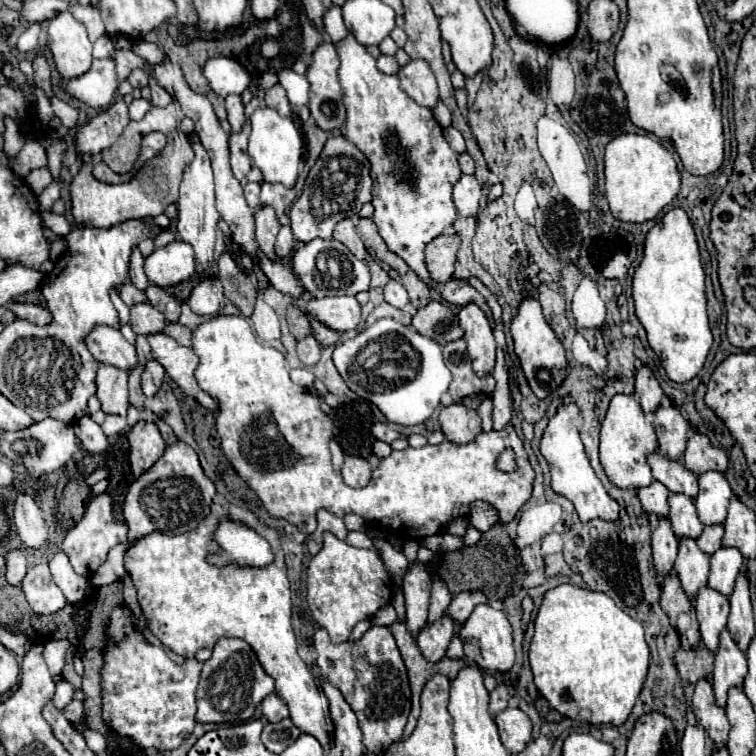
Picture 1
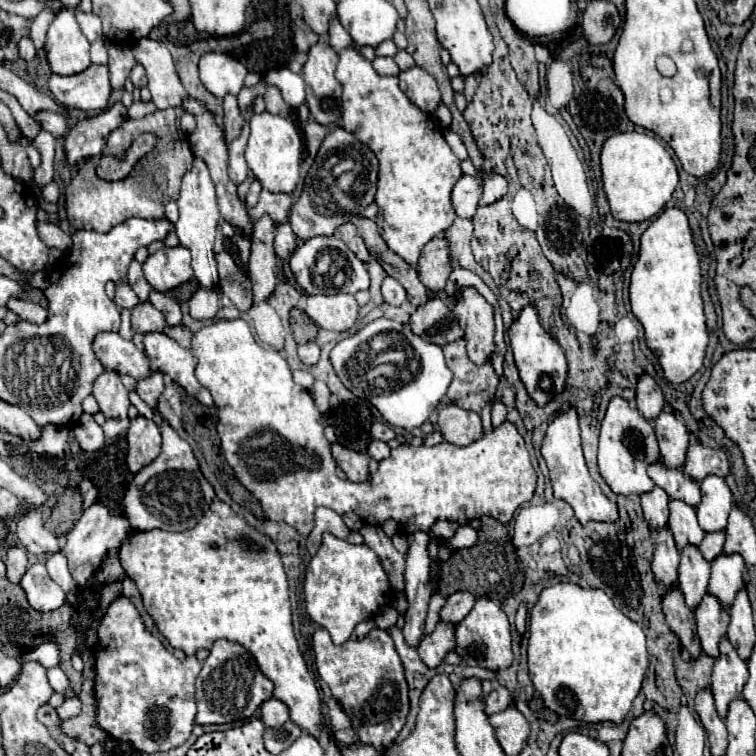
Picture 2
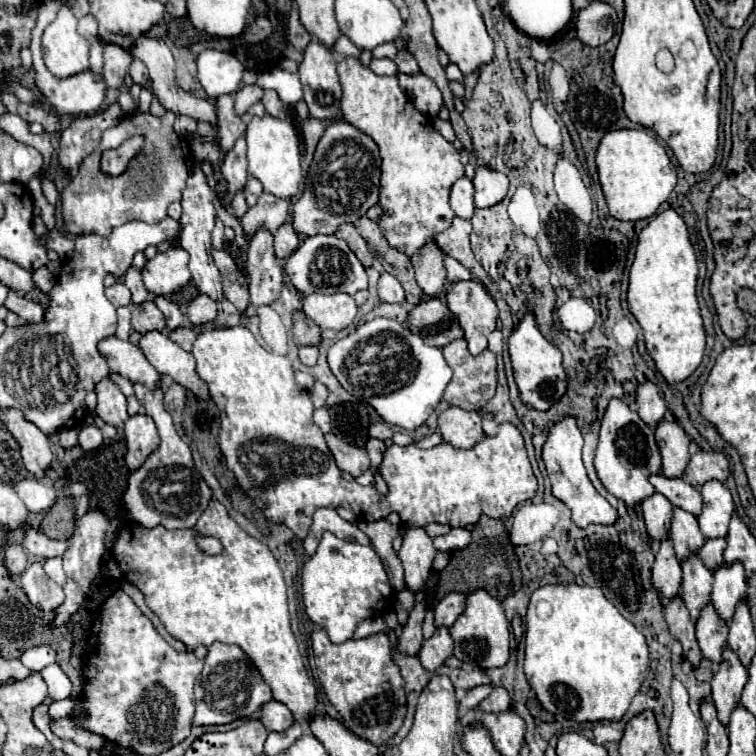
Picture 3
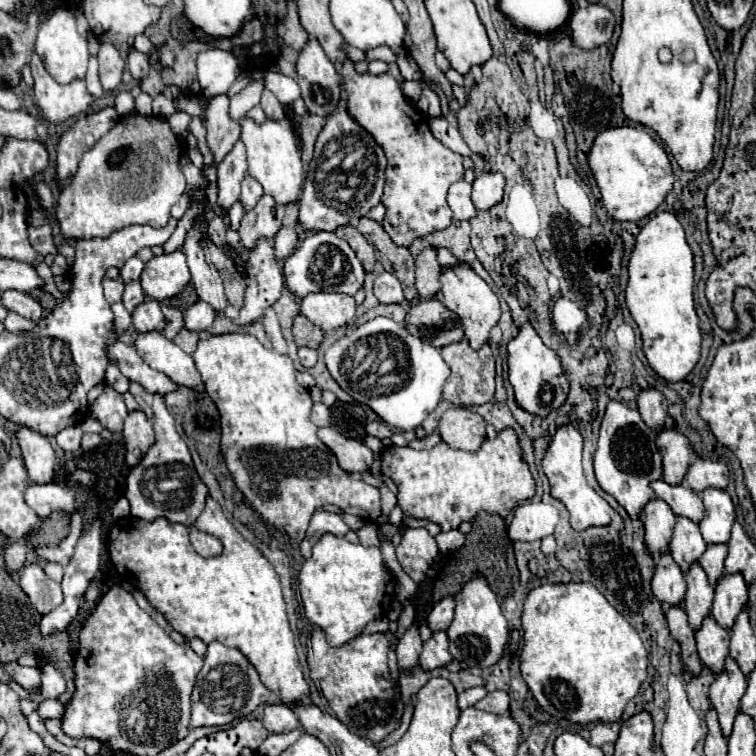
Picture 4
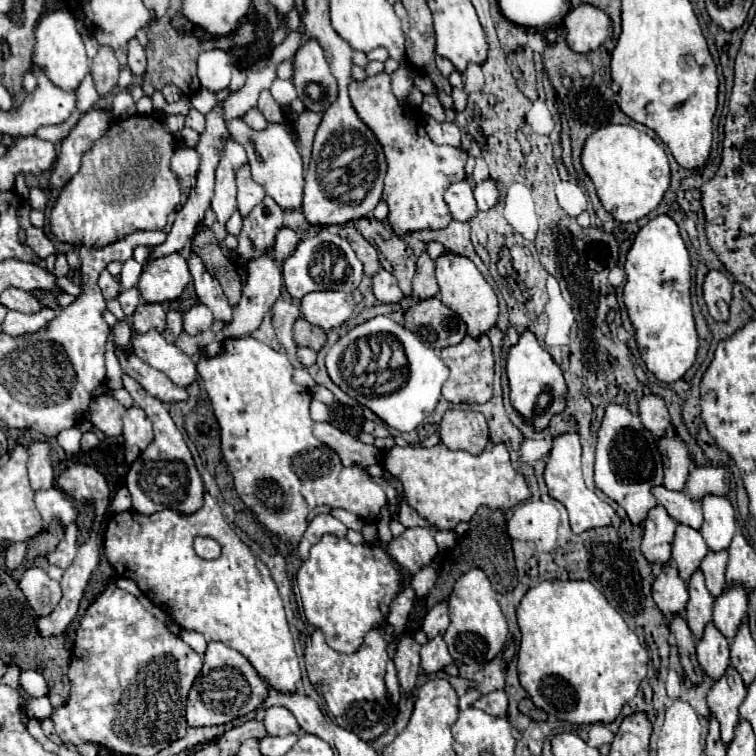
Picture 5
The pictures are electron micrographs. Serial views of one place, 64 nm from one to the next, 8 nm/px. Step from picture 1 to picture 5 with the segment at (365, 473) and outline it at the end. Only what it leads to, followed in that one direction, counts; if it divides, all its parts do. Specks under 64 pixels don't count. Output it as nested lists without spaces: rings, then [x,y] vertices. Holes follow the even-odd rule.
[[[314,422],[312,432],[320,442],[324,442],[332,450],[336,450],[336,454],[340,456],[344,466],[358,464],[358,466],[366,468],[366,466],[382,462],[382,452],[376,446],[362,444],[354,436],[340,432],[336,426],[332,426],[328,422]]]

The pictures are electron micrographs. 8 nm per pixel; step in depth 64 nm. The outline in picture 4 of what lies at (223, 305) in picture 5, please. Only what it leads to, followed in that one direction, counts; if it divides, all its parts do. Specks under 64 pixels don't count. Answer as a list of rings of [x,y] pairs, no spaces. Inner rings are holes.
[[[200,214],[200,218],[196,218],[194,228],[186,236],[182,252],[188,258],[188,268],[190,268],[192,282],[194,282],[198,298],[208,302],[216,312],[224,312],[226,306],[228,306],[228,300],[224,296],[222,278],[220,278],[220,274],[218,274],[218,270],[214,266],[206,264],[204,250],[200,246],[200,238],[196,236],[196,230],[198,230],[200,222],[204,222],[204,214]]]

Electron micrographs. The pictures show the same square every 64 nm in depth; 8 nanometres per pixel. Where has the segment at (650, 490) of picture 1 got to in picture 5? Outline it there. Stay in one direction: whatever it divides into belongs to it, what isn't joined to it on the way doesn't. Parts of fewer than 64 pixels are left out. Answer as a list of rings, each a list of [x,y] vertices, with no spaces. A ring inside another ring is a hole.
[[[656,506],[648,512],[644,522],[642,554],[650,564],[666,564],[672,558],[672,540],[676,532],[676,522],[668,518],[668,512],[662,506]]]

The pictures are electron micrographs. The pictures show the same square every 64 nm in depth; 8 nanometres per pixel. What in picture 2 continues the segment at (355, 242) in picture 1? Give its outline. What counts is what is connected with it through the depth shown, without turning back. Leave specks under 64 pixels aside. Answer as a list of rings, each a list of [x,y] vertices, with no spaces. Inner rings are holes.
[[[348,222],[348,224],[340,226],[334,236],[340,238],[340,240],[344,240],[344,242],[348,244],[348,248],[350,248],[362,262],[368,262],[368,260],[370,260],[370,254],[368,254],[368,250],[366,250],[366,244],[364,244],[362,236],[356,232],[356,226],[354,226],[354,224]]]

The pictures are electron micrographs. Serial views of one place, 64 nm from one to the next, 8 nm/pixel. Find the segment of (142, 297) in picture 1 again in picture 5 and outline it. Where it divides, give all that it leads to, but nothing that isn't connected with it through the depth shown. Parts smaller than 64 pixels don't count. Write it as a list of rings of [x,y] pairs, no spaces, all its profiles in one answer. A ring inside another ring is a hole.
[[[104,270],[104,272],[100,274],[100,278],[98,278],[98,286],[100,286],[102,296],[104,296],[106,300],[116,298],[116,296],[120,294],[120,282],[118,282],[118,278],[112,276],[108,270]]]

